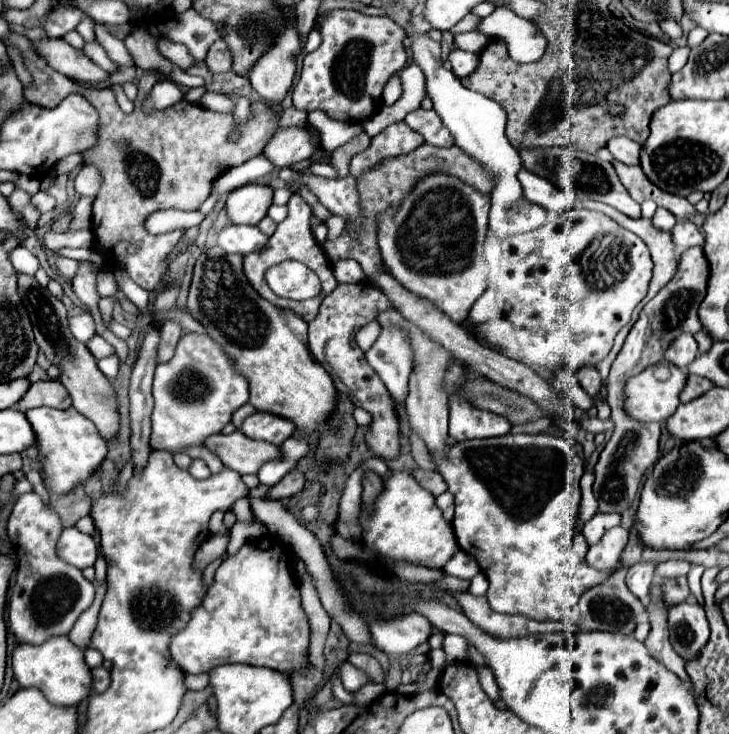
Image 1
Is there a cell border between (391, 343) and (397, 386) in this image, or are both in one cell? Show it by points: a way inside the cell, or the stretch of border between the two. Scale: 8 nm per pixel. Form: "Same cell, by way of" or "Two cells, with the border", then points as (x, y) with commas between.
Same cell, by way of (403, 377)

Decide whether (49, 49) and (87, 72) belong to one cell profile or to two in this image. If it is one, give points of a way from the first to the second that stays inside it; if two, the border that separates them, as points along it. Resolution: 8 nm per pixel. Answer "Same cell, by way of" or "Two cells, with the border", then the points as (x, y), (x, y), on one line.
Same cell, by way of (66, 62)

